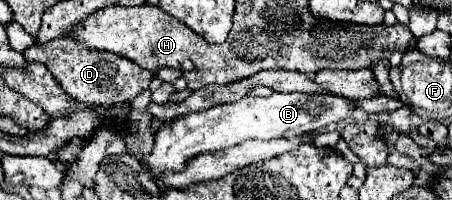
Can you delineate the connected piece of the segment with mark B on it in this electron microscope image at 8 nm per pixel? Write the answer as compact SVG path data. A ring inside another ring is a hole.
M272 92L268 98L242 98L238 102L232 104L224 104L224 106L214 106L210 110L204 112L196 112L196 114L188 114L188 116L180 116L176 118L176 122L166 128L162 126L156 134L154 140L154 148L152 154L142 156L140 160L144 160L144 164L150 170L152 178L158 178L164 174L164 170L184 170L186 162L192 160L198 154L204 152L212 152L212 150L222 150L222 148L230 148L236 146L244 140L272 140L272 138L296 138L302 134L312 134L312 132L320 132L322 128L326 128L328 124L346 120L354 110L354 100L344 98L344 96L334 96L334 94L282 94L282 92Z

